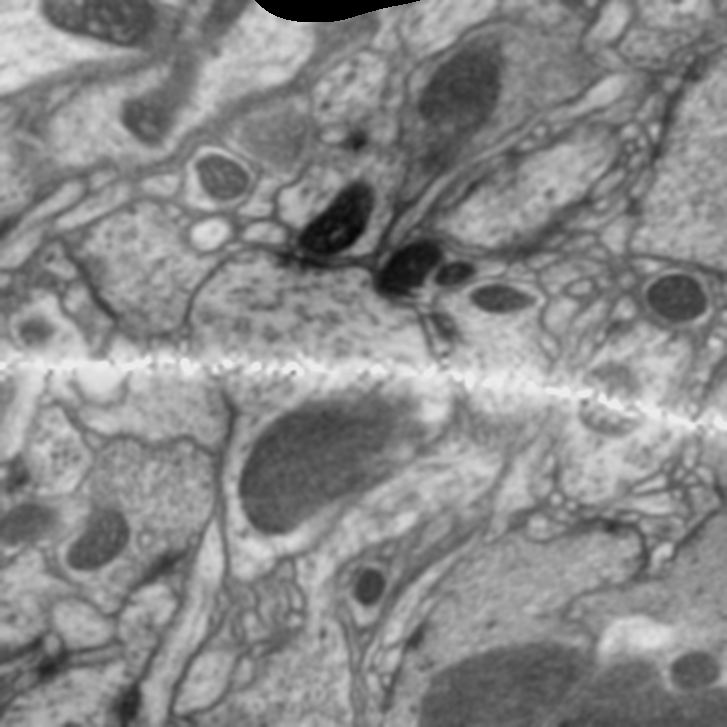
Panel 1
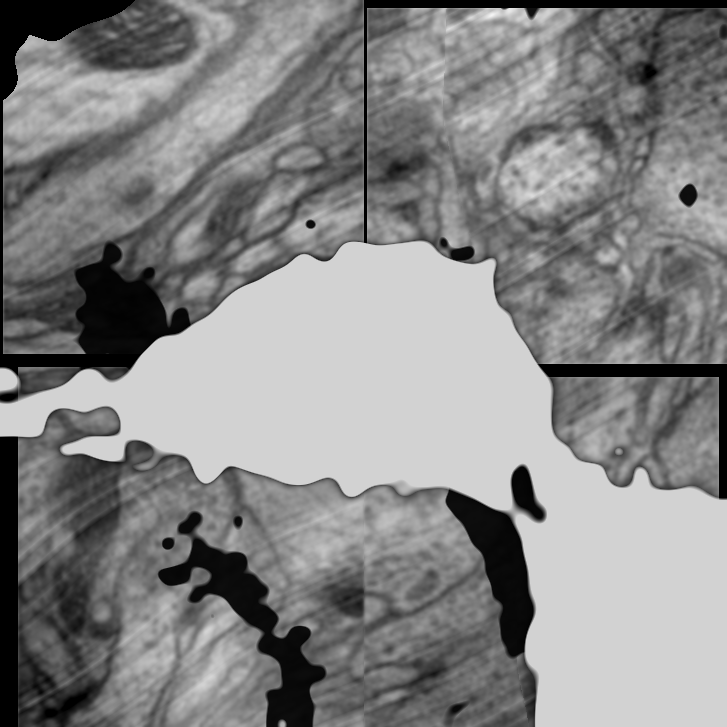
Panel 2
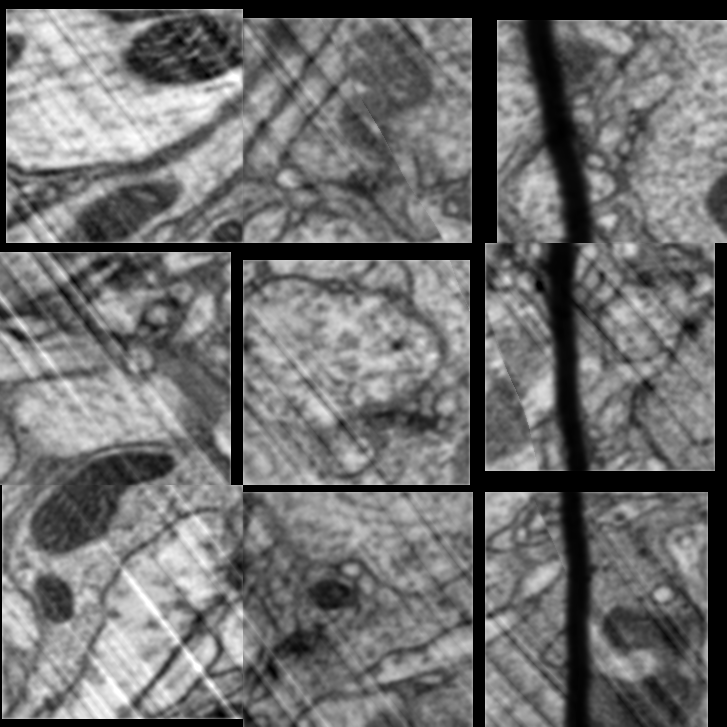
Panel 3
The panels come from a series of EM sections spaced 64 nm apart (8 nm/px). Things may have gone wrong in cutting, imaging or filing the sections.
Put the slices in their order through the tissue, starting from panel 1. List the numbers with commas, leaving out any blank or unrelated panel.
1, 2, 3

